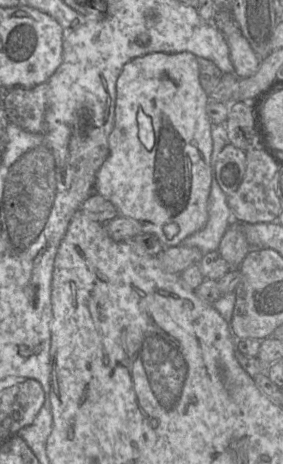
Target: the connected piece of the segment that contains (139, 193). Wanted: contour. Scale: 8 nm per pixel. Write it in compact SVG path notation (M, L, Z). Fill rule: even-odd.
M158 52L135 58L124 65L116 82L114 127L108 137L109 154L96 173L93 191L94 193L99 194L109 200L117 209L118 216L126 216L137 220L141 224L141 234L150 233L155 235L164 248L181 245L181 242L184 239L201 230L208 220L208 198L212 181L210 160L213 149L213 141L211 136L212 124L206 113L208 102L209 97L200 84L198 57L190 52ZM139 113L143 113L150 118L153 131L153 145L151 148L147 148L140 139L140 124L138 120Z

